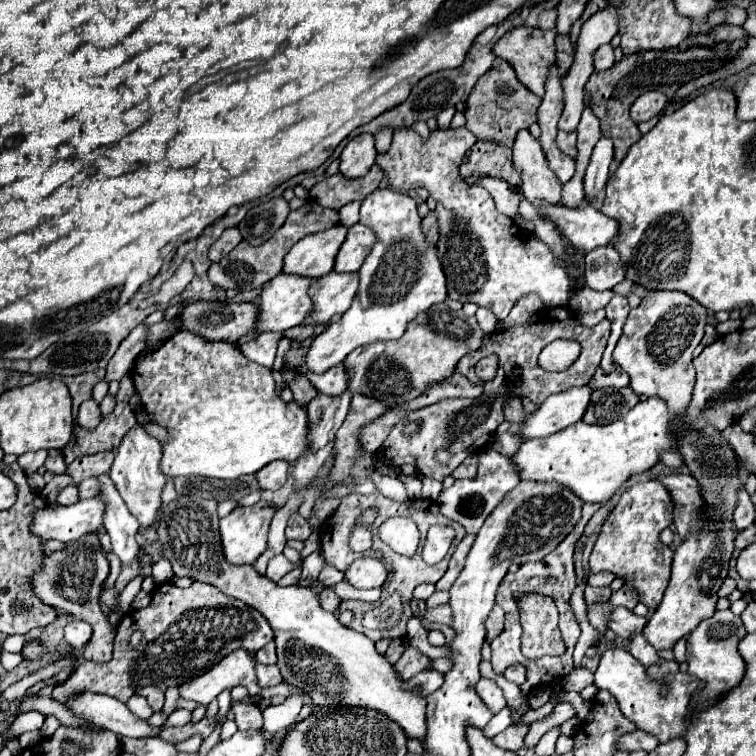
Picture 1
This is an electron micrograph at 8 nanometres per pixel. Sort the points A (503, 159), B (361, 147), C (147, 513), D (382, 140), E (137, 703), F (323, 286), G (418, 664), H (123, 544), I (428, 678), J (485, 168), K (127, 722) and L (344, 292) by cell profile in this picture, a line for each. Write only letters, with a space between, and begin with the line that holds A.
A J
B
C
D
E
F L
G
H
I
K

